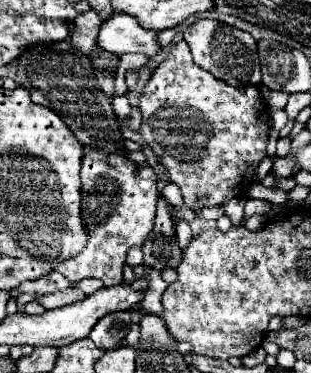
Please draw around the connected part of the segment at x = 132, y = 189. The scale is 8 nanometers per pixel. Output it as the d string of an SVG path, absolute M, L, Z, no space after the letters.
M91 150L83 158L81 184L81 218L89 234L89 242L81 254L61 262L57 272L71 282L99 278L105 286L117 286L123 282L123 266L129 248L141 246L153 228L159 198L157 176L147 164L137 166L125 156Z

